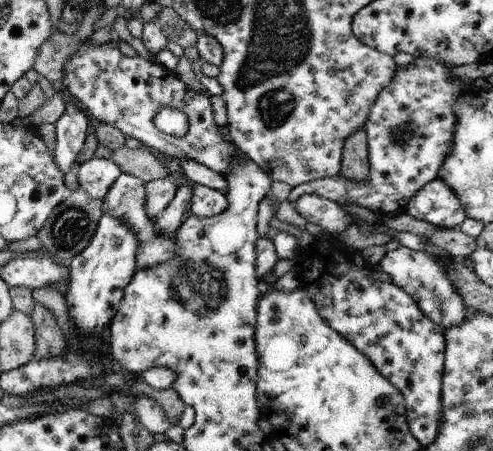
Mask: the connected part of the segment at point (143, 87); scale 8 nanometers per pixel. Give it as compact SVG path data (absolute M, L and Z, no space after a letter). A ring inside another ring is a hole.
M90 38L66 63L63 82L93 119L117 128L126 138L137 139L161 158L190 159L223 177L230 174L234 160L242 160L241 151L218 129L209 97L193 91L174 71L153 60L145 60L139 55L128 58L118 48L112 48L110 42L101 46L89 42ZM162 104L177 108L187 116L189 131L183 138L165 135L154 126L154 115Z

